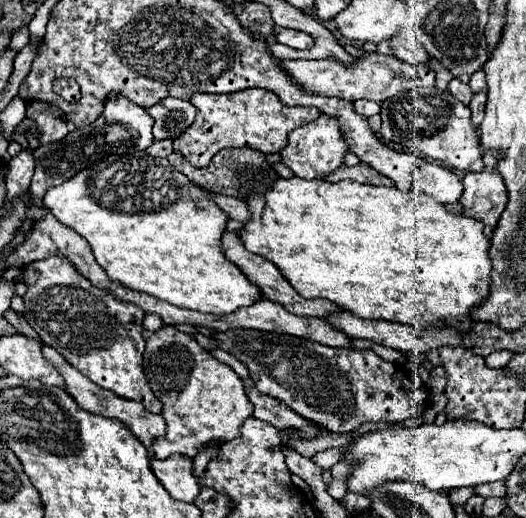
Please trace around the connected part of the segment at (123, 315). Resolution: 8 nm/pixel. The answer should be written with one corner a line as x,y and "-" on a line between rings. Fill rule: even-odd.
60,255
42,259
40,279
36,271
26,269
22,271
22,281
28,287
28,293
24,295
26,321
46,345
54,347
72,367
102,389
108,389
122,399
138,401
150,413
162,411
162,403
154,397
142,371
142,309
94,287
68,259
60,259

